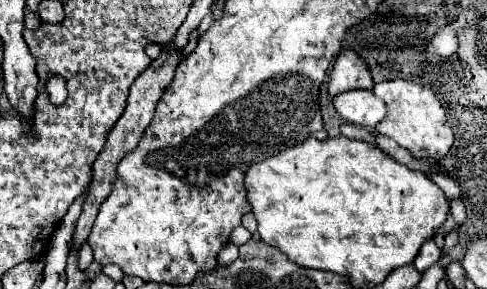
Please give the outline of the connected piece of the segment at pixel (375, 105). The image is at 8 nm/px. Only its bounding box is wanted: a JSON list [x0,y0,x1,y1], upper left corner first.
[333,90,387,128]

